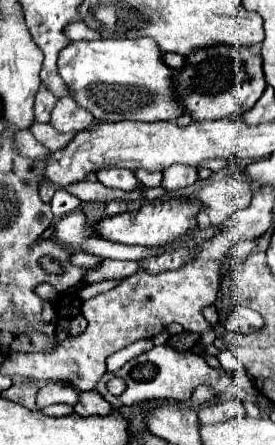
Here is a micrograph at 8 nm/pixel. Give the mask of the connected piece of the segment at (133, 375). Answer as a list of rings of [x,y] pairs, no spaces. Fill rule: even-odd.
[[[156,345],[146,353],[140,353],[138,357],[134,357],[132,361],[128,361],[124,367],[120,367],[114,373],[106,373],[98,385],[96,391],[116,409],[122,405],[140,405],[146,401],[154,401],[154,399],[166,399],[166,401],[188,401],[192,391],[200,385],[208,385],[212,387],[214,395],[222,395],[226,393],[228,385],[230,385],[230,375],[220,367],[220,369],[212,369],[206,365],[206,361],[190,351],[174,351],[168,345]],[[114,377],[122,377],[126,381],[126,391],[120,397],[114,397],[108,393],[106,389],[106,381]]]

